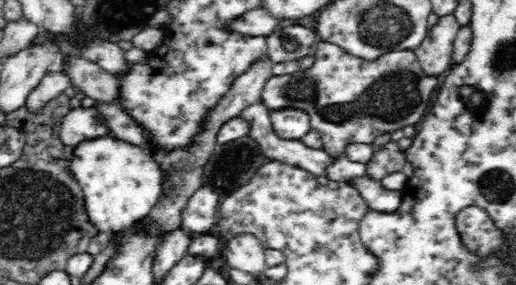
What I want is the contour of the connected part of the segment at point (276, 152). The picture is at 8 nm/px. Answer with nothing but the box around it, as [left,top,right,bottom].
[242,98,336,177]

